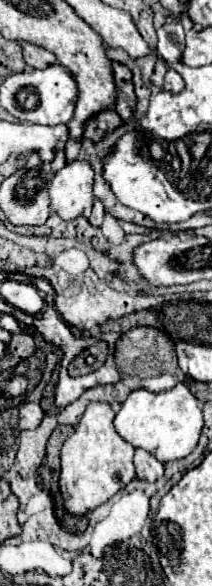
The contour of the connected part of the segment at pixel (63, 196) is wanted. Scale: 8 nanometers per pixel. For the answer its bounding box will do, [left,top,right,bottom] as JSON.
[50,158,94,220]

